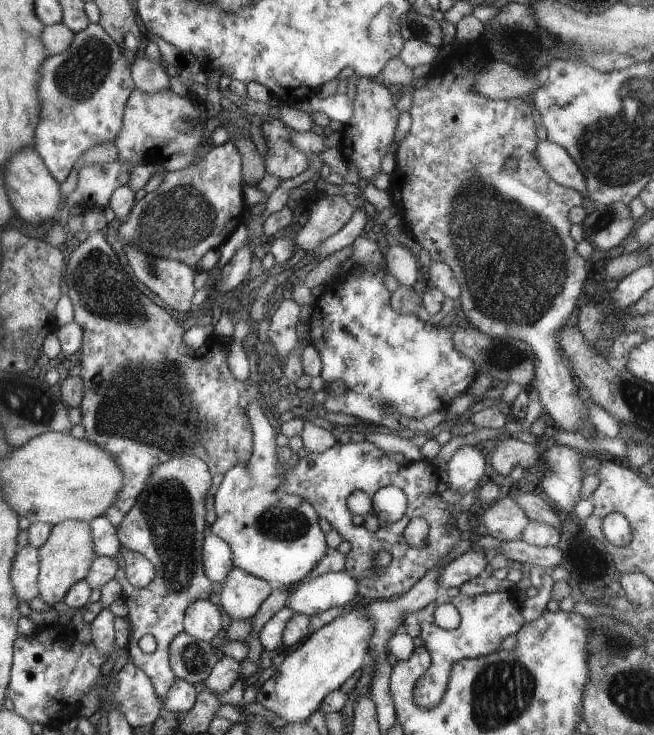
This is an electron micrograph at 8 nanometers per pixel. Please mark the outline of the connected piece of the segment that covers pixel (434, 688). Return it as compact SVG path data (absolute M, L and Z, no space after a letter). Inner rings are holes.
M461 591L451 598L437 597L416 610L415 616L420 626L419 638L423 647L428 652L430 665L423 674L416 678L411 694L414 703L421 708L430 709L444 695L446 680L449 676L451 665L464 658L475 658L488 655L499 648L500 642L510 634L516 634L525 622L520 613L520 603L515 592L493 591L477 596L468 596ZM444 600L454 604L459 611L459 624L450 630L443 630L435 624L433 611Z

